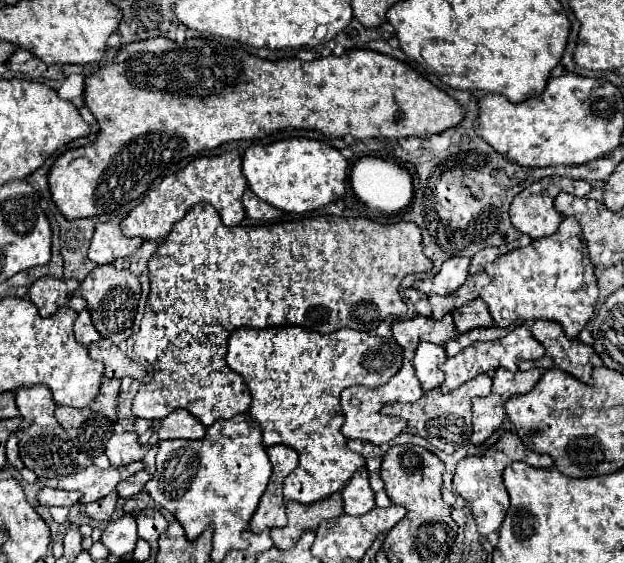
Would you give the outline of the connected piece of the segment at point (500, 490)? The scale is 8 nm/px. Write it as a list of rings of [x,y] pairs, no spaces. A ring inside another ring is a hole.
[[[503,433],[503,437],[491,447],[487,449],[487,455],[483,457],[465,457],[463,461],[459,461],[455,475],[453,475],[453,487],[455,491],[469,503],[473,519],[477,523],[477,531],[487,537],[493,531],[499,531],[507,509],[509,509],[509,495],[507,489],[503,485],[503,469],[515,461],[523,461],[531,467],[541,467],[541,469],[549,469],[553,467],[553,459],[549,455],[539,455],[539,453],[531,453],[529,449],[525,449],[525,445],[519,441],[517,435],[513,433]]]

